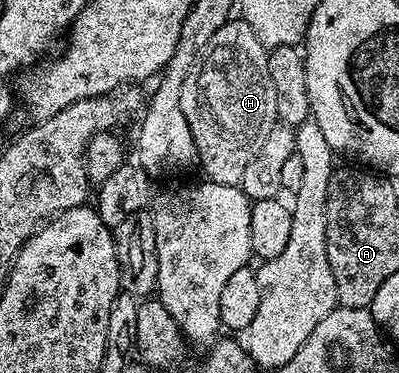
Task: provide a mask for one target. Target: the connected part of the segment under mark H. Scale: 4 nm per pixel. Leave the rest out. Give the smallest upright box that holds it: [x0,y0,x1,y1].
[181,17,280,186]

